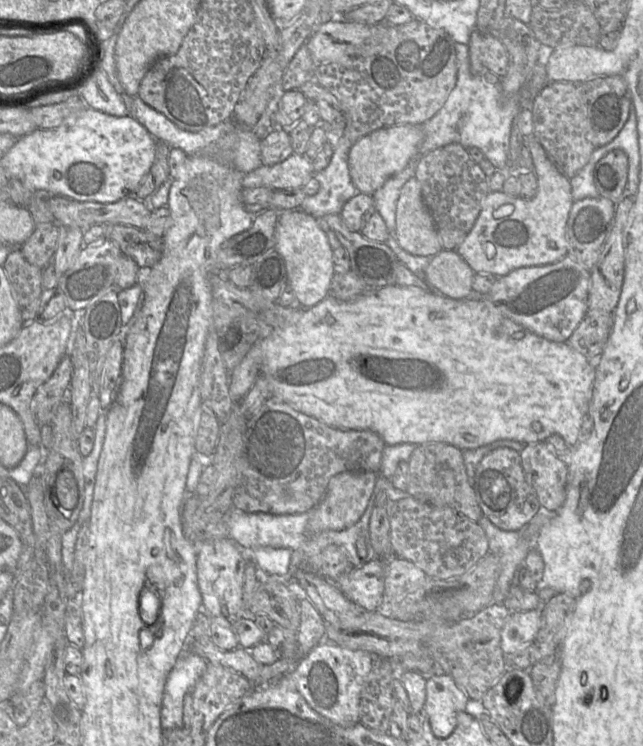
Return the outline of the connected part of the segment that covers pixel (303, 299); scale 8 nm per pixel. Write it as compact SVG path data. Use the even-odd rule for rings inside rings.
M301 208L281 211L276 222L274 249L285 262L287 283L292 287L299 307L311 308L329 295L336 267L333 261L333 249L319 225L318 218Z

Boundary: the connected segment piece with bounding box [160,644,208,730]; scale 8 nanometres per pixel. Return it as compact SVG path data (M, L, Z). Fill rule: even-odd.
M187 646L179 654L170 671L163 692L160 711L161 727L175 729L183 727L183 700L193 689L207 668L205 659Z

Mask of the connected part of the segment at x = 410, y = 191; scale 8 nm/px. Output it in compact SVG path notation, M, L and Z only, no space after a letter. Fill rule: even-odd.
M416 176L408 180L401 190L397 203L395 237L399 245L412 255L434 257L443 250Z

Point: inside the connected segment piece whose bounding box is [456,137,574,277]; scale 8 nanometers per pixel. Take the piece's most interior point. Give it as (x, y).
(510, 233)

